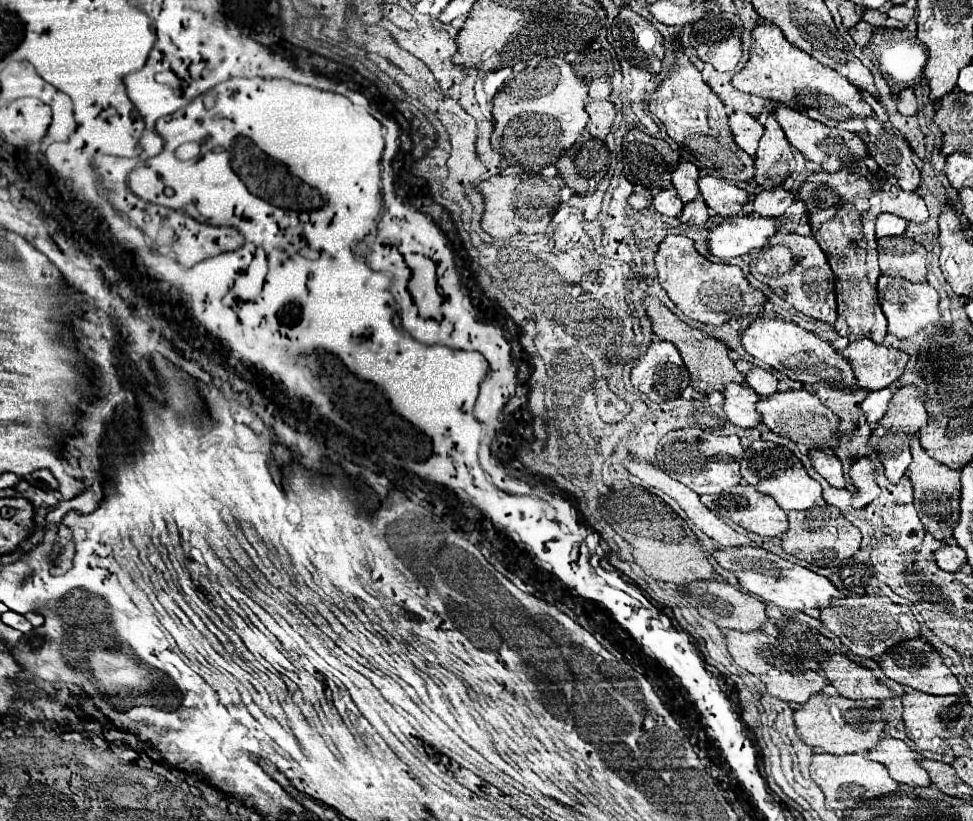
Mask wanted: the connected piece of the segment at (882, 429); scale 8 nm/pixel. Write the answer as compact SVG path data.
M914 384L902 386L900 390L896 390L894 398L890 400L890 410L884 414L884 418L878 422L878 428L872 432L870 438L870 446L874 452L880 454L880 458L884 460L884 474L888 476L890 482L898 482L900 476L906 472L906 468L912 462L910 456L910 438L914 438L922 426L926 426L928 422L928 412L926 412L926 404L920 398L920 390Z

